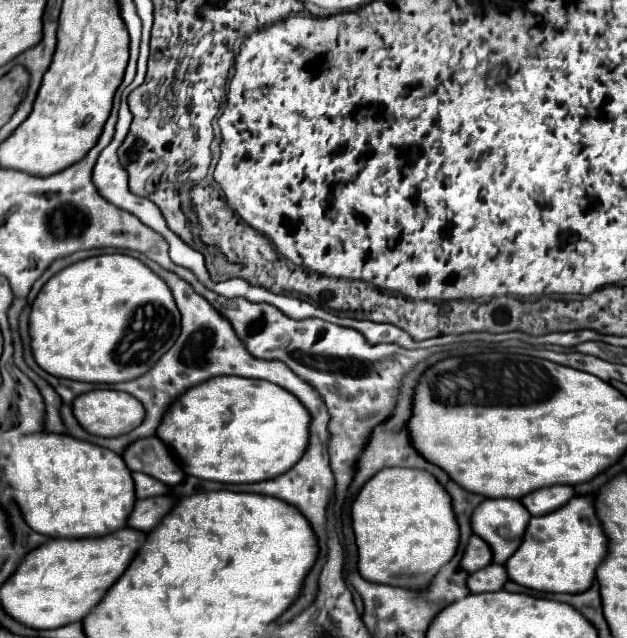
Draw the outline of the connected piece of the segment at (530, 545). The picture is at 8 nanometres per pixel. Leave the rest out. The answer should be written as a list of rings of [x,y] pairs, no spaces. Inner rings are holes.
[[[573,497],[561,509],[543,517],[531,517],[521,547],[507,559],[509,577],[529,589],[543,593],[583,593],[591,587],[595,571],[607,551],[601,523],[595,515],[593,497]]]

